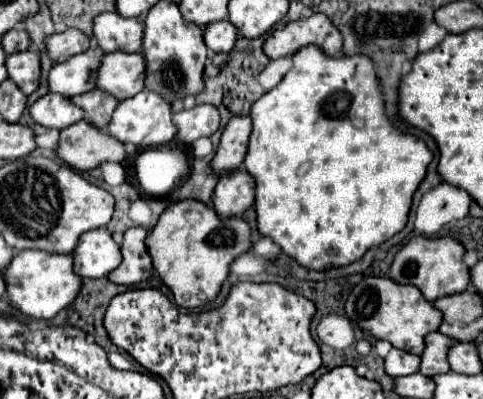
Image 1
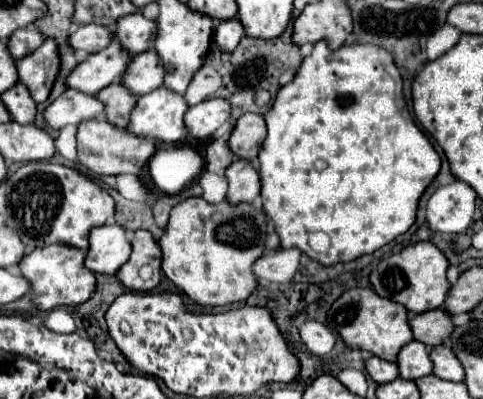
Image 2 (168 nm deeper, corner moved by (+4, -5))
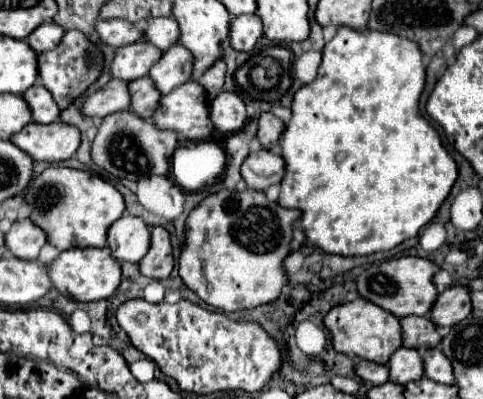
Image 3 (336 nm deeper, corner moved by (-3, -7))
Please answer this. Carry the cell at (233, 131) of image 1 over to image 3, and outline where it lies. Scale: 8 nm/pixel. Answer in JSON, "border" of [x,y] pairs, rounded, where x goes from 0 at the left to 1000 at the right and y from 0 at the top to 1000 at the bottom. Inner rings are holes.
{"border":[[[540,283],[536,323],[532,323],[532,353],[540,358],[545,373],[553,373],[553,378],[573,373],[582,328],[586,328],[586,303],[578,303],[565,283]]]}

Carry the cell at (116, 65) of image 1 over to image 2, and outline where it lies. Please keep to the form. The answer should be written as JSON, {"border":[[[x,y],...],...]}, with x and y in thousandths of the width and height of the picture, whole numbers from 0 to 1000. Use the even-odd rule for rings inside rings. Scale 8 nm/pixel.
{"border":[[[319,123],[277,138],[253,208],[277,238],[302,238],[327,223],[340,208],[340,163],[331,153],[331,138]]]}

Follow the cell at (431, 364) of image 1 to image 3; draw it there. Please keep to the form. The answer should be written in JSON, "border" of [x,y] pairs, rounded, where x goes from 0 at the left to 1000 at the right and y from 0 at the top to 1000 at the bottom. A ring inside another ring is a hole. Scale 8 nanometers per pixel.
{"border":[[[830,870],[818,880],[818,890],[805,905],[805,955],[810,960],[847,960],[847,955],[822,955],[822,950],[851,950],[867,955],[880,940],[876,895],[859,875]]]}

